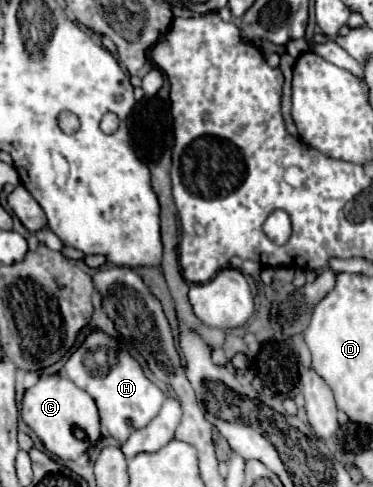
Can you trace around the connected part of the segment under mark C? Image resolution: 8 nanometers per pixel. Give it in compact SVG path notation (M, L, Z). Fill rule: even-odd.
M60 374L40 376L38 384L26 390L22 400L22 420L42 440L44 448L60 460L76 460L80 454L84 454L90 446L94 446L100 440L100 420L96 402L88 392L84 392L72 380ZM76 428L84 430L88 440L78 440L74 436Z

